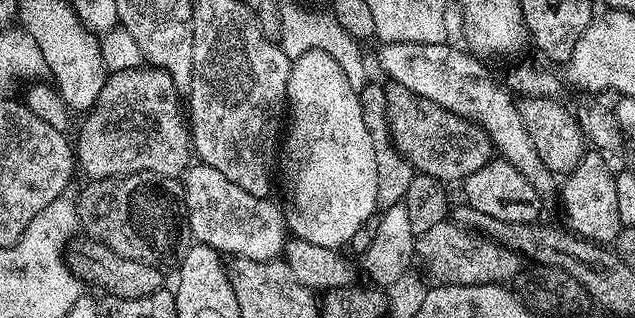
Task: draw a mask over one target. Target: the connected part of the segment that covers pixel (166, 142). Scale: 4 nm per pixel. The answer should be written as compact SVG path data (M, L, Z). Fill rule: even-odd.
M140 67L130 69L129 71L117 71L108 76L105 87L101 87L101 95L97 95L97 103L93 103L93 107L88 109L85 116L82 118L83 126L79 129L79 138L74 138L73 152L77 162L77 169L80 174L84 173L84 178L100 181L106 177L124 177L130 173L156 173L168 179L182 178L187 172L193 161L193 146L191 144L191 136L188 126L185 124L185 111L179 107L179 97L181 91L173 83L173 79L169 79L169 75L164 69L154 67Z

